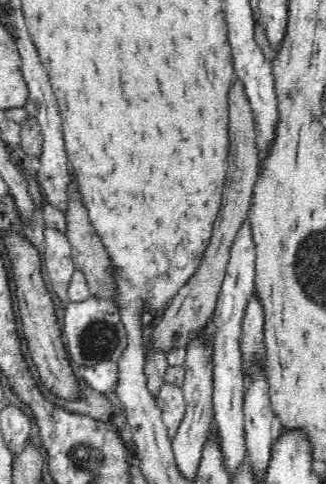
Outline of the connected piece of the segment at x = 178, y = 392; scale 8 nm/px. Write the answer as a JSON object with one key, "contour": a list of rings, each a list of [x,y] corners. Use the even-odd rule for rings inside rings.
{"contour":[[[164,382],[156,397],[156,403],[161,409],[163,423],[172,439],[177,434],[185,414],[185,397],[182,388]]]}

